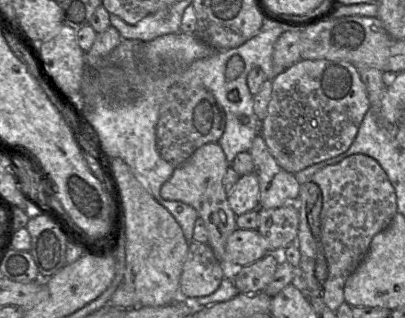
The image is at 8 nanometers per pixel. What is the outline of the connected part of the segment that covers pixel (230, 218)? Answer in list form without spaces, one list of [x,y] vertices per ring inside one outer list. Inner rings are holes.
[[[206,143],[196,149],[183,164],[175,167],[173,174],[160,190],[163,199],[184,202],[197,211],[208,231],[208,244],[222,265],[225,265],[227,238],[237,229],[236,215],[228,203],[223,185],[229,166],[222,147],[218,143]]]

